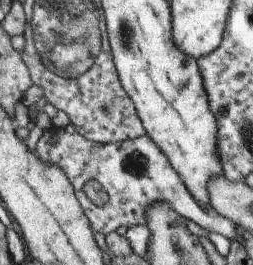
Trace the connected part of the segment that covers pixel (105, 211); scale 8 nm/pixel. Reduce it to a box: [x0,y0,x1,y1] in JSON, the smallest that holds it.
[36,127,237,240]

